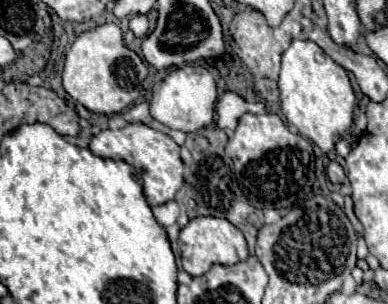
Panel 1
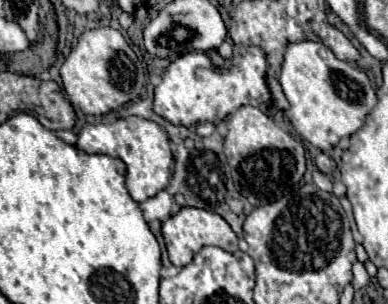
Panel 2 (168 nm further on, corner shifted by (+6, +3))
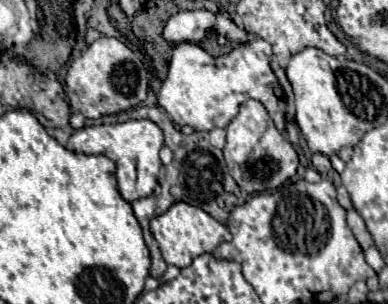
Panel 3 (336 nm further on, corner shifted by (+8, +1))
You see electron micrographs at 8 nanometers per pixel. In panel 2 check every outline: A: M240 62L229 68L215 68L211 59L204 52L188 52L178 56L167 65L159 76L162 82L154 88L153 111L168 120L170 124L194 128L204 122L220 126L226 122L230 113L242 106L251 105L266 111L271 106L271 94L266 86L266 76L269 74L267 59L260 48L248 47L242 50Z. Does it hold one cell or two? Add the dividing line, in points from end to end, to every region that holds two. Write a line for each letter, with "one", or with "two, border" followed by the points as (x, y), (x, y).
A: one

